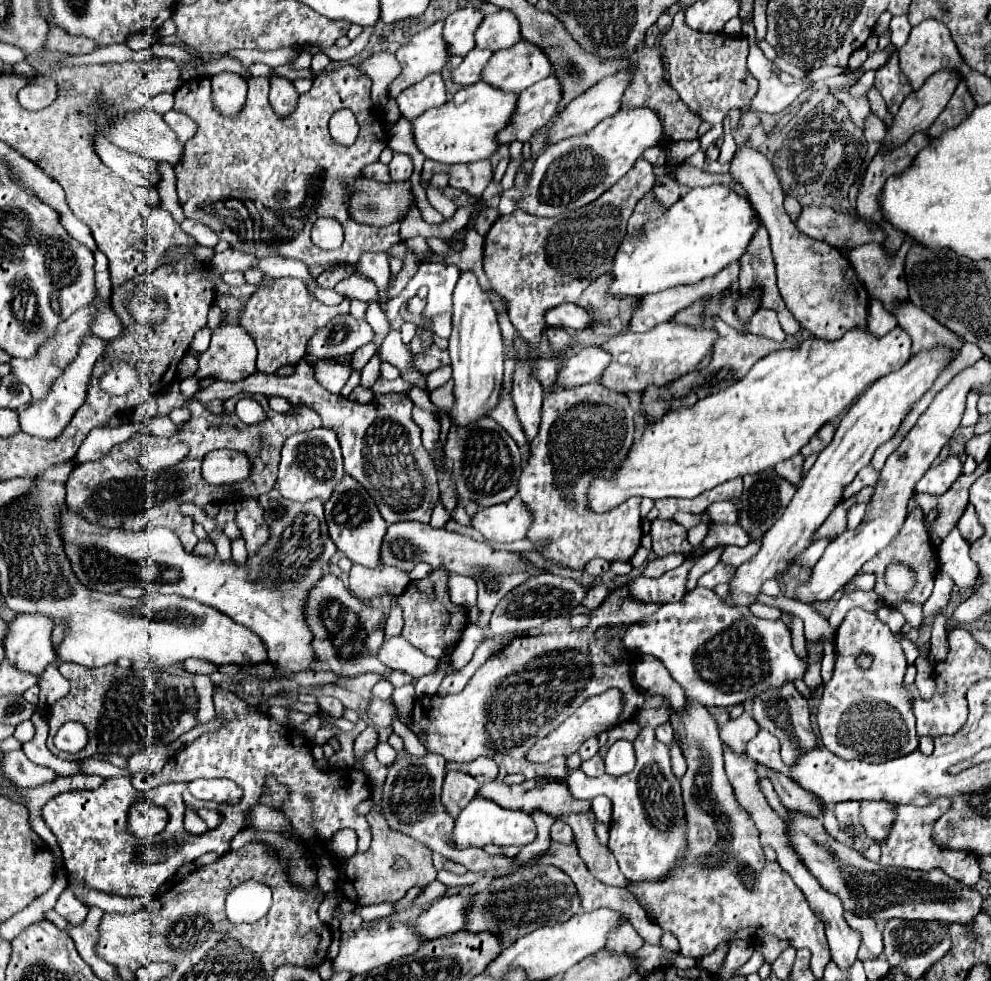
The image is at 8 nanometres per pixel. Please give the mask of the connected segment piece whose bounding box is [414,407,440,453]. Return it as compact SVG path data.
M414 407L414 421L422 429L422 441L428 449L428 453L434 453L434 443L440 435L440 421L436 419L436 415L430 415L428 411L418 409L418 407Z

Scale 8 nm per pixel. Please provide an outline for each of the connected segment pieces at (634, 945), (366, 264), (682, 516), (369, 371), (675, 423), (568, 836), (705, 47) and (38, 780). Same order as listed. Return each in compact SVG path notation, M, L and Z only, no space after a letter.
M622 923L610 937L606 947L610 951L624 951L624 953L634 953L638 951L646 941L642 937L638 937L638 931L630 925L630 923Z
M364 253L360 261L356 263L356 269L361 275L370 277L380 295L380 307L386 311L386 305L390 301L388 297L388 279L390 279L390 267L388 267L388 255L386 253Z
M680 511L680 513L674 515L674 521L680 523L680 525L684 525L686 529L690 529L690 527L694 527L694 525L698 525L698 523L702 521L702 515L700 515L700 513L698 513L698 515L692 515L692 513Z
M374 355L368 365L362 369L362 385L366 388L372 388L374 383L380 377L380 361L378 361L378 355Z
M896 325L884 337L876 337L868 329L858 327L850 329L838 341L822 341L820 337L808 337L796 349L774 351L762 357L742 381L730 385L724 391L712 393L706 399L700 399L692 407L680 407L666 413L666 417L650 425L642 433L642 437L638 435L618 473L612 479L592 481L592 487L588 491L590 505L594 511L602 513L630 497L650 497L654 501L662 497L692 499L698 497L702 491L708 491L730 479L772 469L776 463L800 453L800 447L804 447L818 433L820 427L840 417L852 405L852 401L860 393L864 393L864 389L870 387L876 379L898 371L910 359L910 355L912 341L900 325Z
M556 821L556 823L552 825L552 839L562 841L562 843L566 843L566 841L572 843L572 841L574 841L574 835L572 835L570 825L564 823L564 821Z
M682 13L674 15L672 27L660 35L660 47L664 49L670 73L670 85L678 91L682 101L690 111L698 113L704 121L712 125L707 133L699 138L700 149L689 157L690 165L703 169L707 148L723 135L723 120L726 113L734 109L744 109L758 89L758 81L746 67L748 41L744 35L726 33L702 33L690 29L682 21Z
M22 749L10 751L10 753L4 755L2 773L8 775L14 783L18 783L20 787L26 787L26 789L34 789L34 787L52 783L52 781L58 777L54 769L32 763L32 761L24 755Z

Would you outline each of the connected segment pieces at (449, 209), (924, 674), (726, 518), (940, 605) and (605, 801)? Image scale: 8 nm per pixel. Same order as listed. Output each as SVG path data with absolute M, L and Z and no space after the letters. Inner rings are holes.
M421 179L422 186L426 189L427 198L433 208L440 212L444 218L450 218L457 210L456 204L445 197L437 189L430 186L429 181Z
M920 655L916 659L916 669L918 669L918 675L916 675L916 687L920 691L920 697L922 699L930 699L936 691L936 683L934 683L934 675L932 675L932 667L928 663L928 657Z
M722 501L722 503L712 503L706 509L706 515L710 521L718 521L718 523L736 523L736 507L730 501Z
M946 573L936 575L934 591L932 591L930 599L922 605L924 617L936 617L940 611L944 611L948 607L950 597L952 597L952 587L954 587L954 581Z
M598 795L592 799L592 809L598 821L610 823L612 817L612 803L606 795Z

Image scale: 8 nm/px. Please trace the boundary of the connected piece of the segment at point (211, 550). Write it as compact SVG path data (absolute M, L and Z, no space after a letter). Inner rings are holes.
M198 541L198 545L194 547L192 553L198 555L198 557L208 557L208 559L212 559L212 557L216 557L216 547L214 547L214 543L210 543L210 541Z

